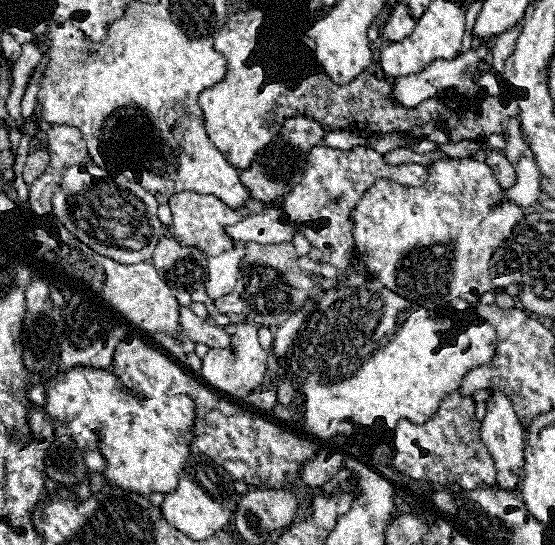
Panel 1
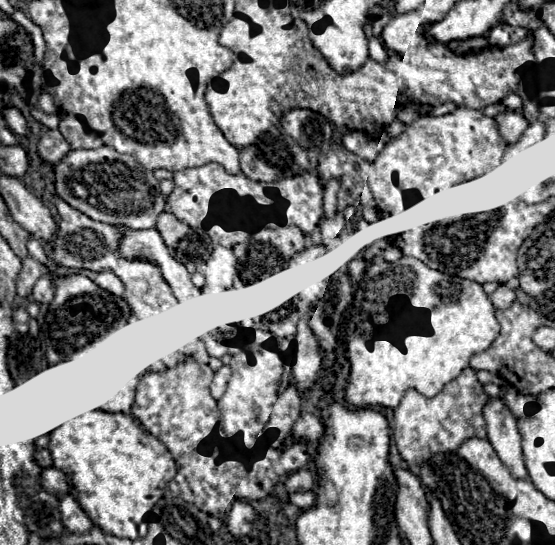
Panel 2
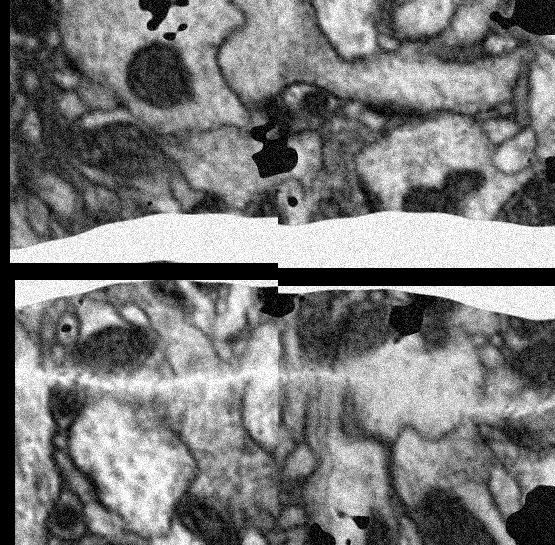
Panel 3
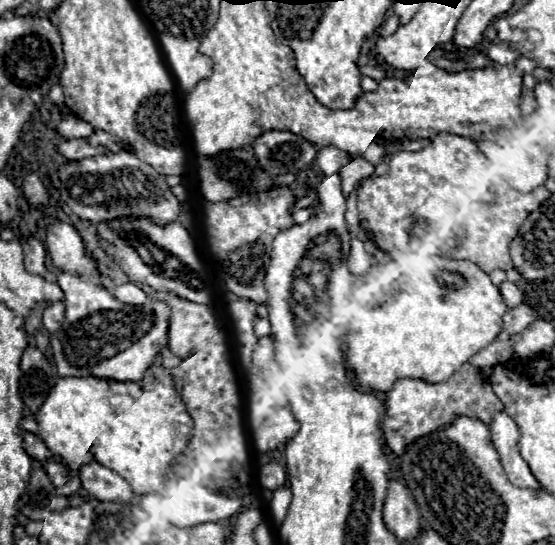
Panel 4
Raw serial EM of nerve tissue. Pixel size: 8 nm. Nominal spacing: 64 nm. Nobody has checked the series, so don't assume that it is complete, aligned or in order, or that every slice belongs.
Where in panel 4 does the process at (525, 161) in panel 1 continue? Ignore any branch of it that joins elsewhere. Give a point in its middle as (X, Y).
(527, 168)

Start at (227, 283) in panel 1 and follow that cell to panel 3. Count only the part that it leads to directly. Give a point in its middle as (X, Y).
(241, 294)

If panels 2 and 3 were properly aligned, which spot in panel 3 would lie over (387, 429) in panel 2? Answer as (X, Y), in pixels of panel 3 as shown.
(384, 468)

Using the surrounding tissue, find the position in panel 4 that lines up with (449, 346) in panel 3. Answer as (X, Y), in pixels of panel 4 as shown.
(464, 290)

